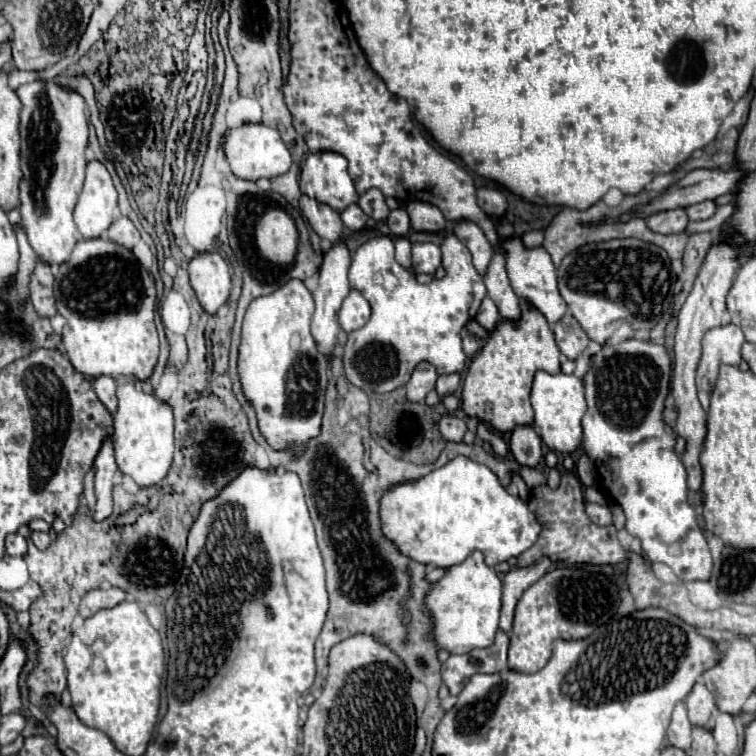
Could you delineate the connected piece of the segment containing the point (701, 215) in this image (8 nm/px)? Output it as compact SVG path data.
M711 200L701 202L701 204L693 204L693 206L685 208L689 220L707 220L707 218L711 218L715 214L715 210L717 210L717 206Z

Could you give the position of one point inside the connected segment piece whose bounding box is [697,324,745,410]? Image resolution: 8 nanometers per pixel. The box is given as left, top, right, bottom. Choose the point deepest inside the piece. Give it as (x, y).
(722, 345)

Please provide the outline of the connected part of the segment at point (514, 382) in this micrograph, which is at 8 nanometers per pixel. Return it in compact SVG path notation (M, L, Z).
M523 308L521 320L499 322L483 350L469 364L461 392L461 410L467 416L493 426L497 432L513 432L517 426L531 426L533 408L529 404L529 392L533 376L537 370L545 370L549 374L561 372L559 360L561 352L545 316L537 310Z

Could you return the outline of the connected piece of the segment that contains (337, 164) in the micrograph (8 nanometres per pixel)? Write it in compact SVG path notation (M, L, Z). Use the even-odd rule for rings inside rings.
M337 152L309 154L301 170L299 186L303 194L329 204L337 212L343 212L349 204L357 204L359 200L347 172L347 160Z

